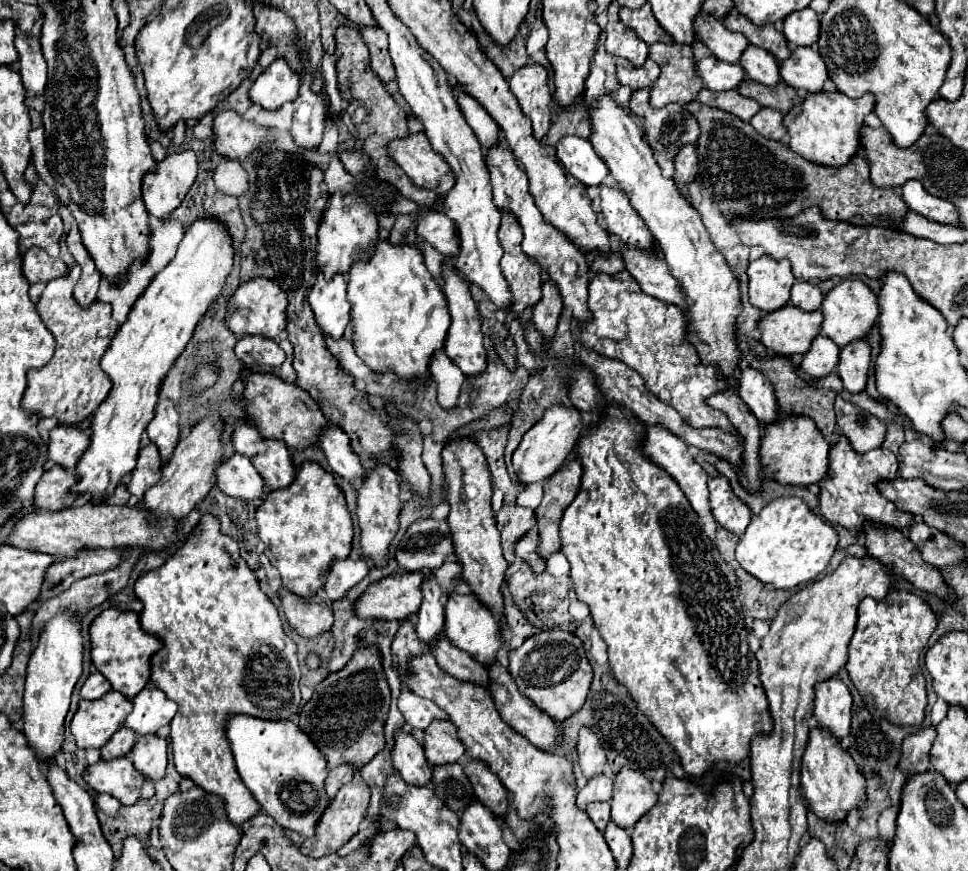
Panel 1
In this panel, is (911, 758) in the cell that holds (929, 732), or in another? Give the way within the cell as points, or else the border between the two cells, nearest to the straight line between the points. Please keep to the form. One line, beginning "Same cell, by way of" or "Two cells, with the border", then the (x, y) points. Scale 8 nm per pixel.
Same cell, by way of (918, 746)

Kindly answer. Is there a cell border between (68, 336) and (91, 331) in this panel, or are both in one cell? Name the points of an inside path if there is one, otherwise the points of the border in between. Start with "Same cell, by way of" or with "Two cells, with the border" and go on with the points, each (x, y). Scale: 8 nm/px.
Same cell, by way of (79, 330)

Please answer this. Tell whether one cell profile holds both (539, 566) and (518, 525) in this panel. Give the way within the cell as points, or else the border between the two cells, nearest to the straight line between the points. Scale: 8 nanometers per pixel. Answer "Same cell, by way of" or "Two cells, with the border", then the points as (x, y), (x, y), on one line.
Two cells, with the border (516, 557), (514, 545), (517, 543), (517, 540), (536, 525)

